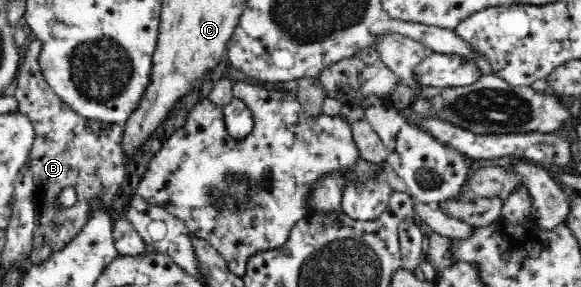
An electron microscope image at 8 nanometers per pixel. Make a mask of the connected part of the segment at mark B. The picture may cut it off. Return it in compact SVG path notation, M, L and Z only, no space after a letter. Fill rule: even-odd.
M37 40L22 48L20 65L16 73L16 101L18 110L28 114L34 124L36 138L27 166L33 175L33 205L35 206L35 232L32 265L46 263L54 253L84 229L90 219L92 207L99 203L103 209L112 205L120 185L126 177L124 157L120 147L124 127L120 123L90 120L65 104L46 83L38 66L41 44ZM66 187L73 187L77 200L70 207L62 206L60 195Z

